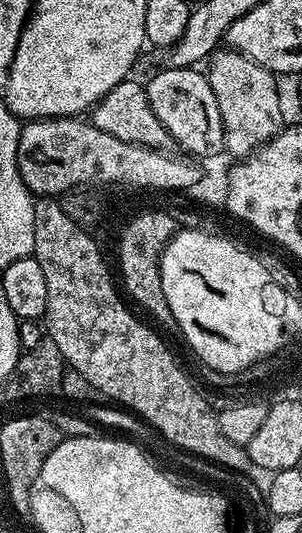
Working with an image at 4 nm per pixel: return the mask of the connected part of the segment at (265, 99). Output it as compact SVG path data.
M220 48L207 59L206 67L206 77L210 88L214 88L214 100L218 100L218 112L222 115L222 128L224 129L224 149L230 155L233 154L233 159L243 160L248 157L248 155L253 154L259 146L264 146L267 142L274 137L275 134L279 134L282 127L285 125L286 119L284 119L284 110L280 107L280 90L276 87L276 82L278 82L277 75L273 74L262 64L256 63L250 58L250 56L242 55L238 51L229 48Z

